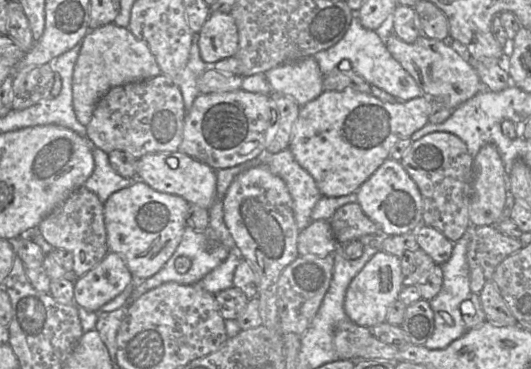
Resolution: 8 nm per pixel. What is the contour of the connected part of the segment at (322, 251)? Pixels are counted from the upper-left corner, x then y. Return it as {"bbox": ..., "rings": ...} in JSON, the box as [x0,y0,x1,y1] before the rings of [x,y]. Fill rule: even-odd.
{"bbox":[297,219,338,257],"rings":[[[320,219],[312,221],[306,228],[300,230],[297,250],[299,256],[313,254],[325,257],[334,254],[338,244],[330,222]]]}

